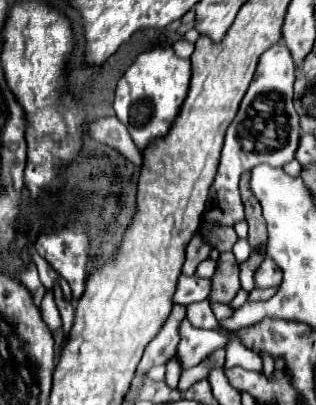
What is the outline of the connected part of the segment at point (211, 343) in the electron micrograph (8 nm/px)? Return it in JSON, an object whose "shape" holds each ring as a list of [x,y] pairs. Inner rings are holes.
{"shape":[[[188,320],[180,324],[180,346],[176,350],[176,360],[182,370],[198,366],[206,356],[210,356],[216,348],[226,346],[226,336],[220,332],[208,332],[194,328]]]}

